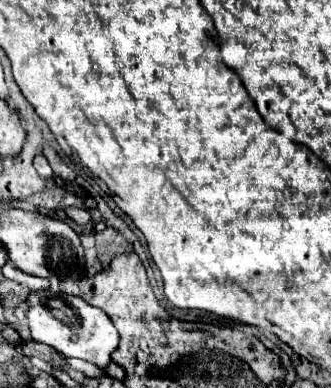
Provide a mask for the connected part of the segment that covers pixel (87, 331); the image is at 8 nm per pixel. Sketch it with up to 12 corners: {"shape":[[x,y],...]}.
{"shape":[[27,295],[33,341],[105,367],[111,319],[73,295]]}

